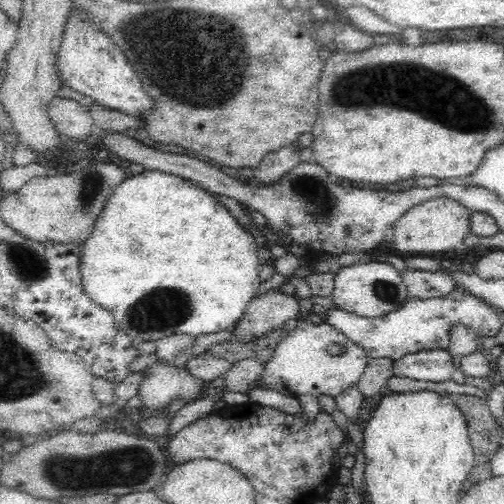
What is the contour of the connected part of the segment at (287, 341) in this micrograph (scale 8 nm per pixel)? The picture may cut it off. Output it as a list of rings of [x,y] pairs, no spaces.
[[[298,321],[298,325],[283,340],[274,347],[271,357],[263,363],[262,372],[259,374],[259,387],[273,390],[284,396],[331,396],[336,398],[338,394],[346,392],[348,388],[354,388],[360,382],[369,360],[365,349],[350,338],[345,338],[338,333],[333,326],[327,325],[326,321],[318,322],[317,325],[311,321]]]

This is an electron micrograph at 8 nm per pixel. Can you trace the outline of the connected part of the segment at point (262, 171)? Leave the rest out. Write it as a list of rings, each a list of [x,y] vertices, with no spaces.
[[[294,144],[283,146],[262,158],[255,169],[253,181],[264,185],[274,184],[301,162],[300,147]]]

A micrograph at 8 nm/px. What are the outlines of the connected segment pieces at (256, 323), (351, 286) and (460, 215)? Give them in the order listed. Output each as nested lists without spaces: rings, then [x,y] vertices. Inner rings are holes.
[[[276,288],[252,299],[246,313],[240,318],[235,330],[241,342],[264,336],[275,327],[283,326],[287,320],[296,319],[300,314],[299,299],[292,294],[282,293]]]
[[[364,259],[353,265],[342,267],[335,273],[333,301],[336,307],[363,317],[381,317],[383,314],[398,310],[411,298],[408,287],[400,272],[388,262],[362,264]]]
[[[436,198],[410,208],[406,214],[402,214],[394,224],[394,232],[392,241],[388,246],[396,250],[396,254],[402,257],[417,257],[432,254],[432,252],[450,252],[457,248],[462,248],[462,242],[466,238],[466,234],[470,232],[476,236],[492,236],[498,232],[499,228],[494,219],[482,212],[468,211],[462,208],[458,203],[452,202],[444,198]]]

